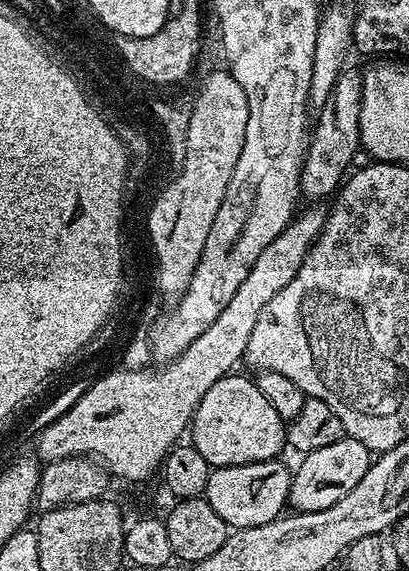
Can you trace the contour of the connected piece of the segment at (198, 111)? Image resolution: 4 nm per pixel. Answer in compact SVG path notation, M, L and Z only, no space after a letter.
M227 69L214 71L204 83L199 83L186 132L185 162L177 177L156 195L147 219L147 237L160 265L156 282L169 300L184 294L190 276L194 276L214 216L218 216L218 208L222 208L226 184L230 184L230 176L234 176L234 164L238 164L238 156L242 156L247 119L246 92L242 92L242 84L238 84Z

